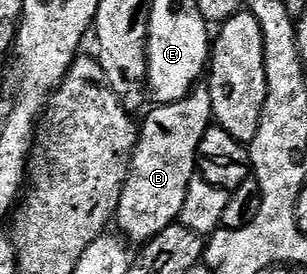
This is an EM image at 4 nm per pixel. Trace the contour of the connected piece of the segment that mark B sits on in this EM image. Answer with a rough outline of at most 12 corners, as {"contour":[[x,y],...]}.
{"contour":[[210,92],[151,108],[139,123],[114,215],[132,244],[179,219]]}

